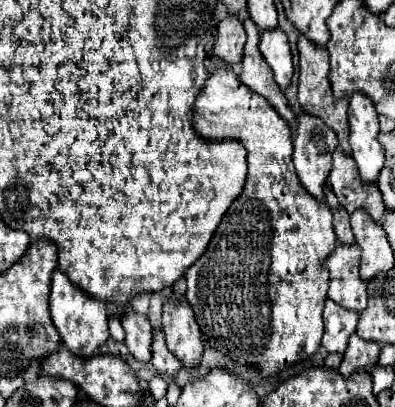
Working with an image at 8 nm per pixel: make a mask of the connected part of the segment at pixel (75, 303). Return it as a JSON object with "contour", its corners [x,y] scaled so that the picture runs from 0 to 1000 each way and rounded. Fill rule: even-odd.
{"contour":[[[139,661],[129,676],[129,725],[124,725],[124,769],[134,784],[134,799],[144,803],[154,838],[185,862],[200,867],[200,877],[230,877],[246,867],[251,848],[261,848],[276,828],[271,808],[271,759],[266,744],[210,720],[195,700],[180,695],[170,671],[154,661]]]}

